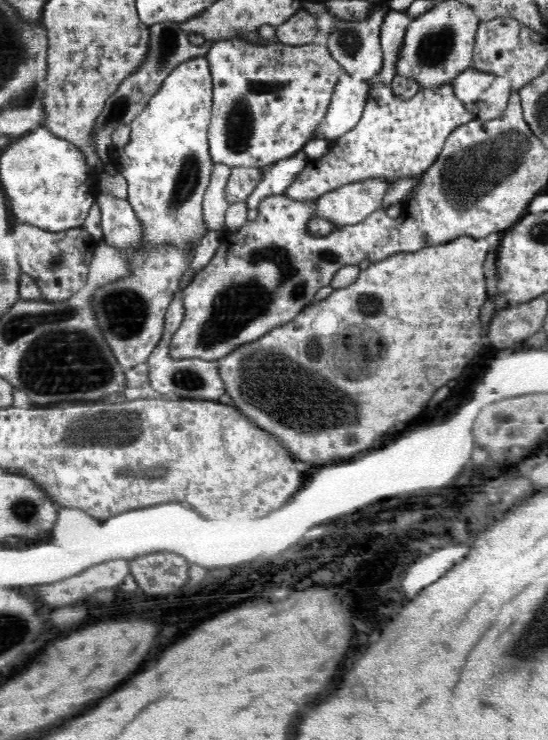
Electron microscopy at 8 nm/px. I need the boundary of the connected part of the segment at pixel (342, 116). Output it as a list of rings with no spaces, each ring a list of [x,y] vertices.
[[[344,72],[334,86],[326,116],[318,124],[317,132],[333,141],[352,130],[361,119],[369,94],[370,83],[358,81]]]

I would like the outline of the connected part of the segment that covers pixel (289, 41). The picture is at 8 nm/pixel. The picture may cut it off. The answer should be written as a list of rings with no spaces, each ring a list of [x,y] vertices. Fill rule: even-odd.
[[[299,11],[277,27],[262,25],[258,27],[261,40],[273,40],[287,45],[303,45],[312,43],[318,31],[316,19],[307,11]]]

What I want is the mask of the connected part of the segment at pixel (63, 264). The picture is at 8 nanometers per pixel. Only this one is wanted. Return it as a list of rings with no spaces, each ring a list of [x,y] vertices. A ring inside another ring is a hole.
[[[16,223],[12,232],[19,248],[17,261],[21,272],[36,281],[41,290],[42,301],[69,299],[86,284],[89,264],[99,242],[84,227],[70,227],[70,230],[52,232],[31,224]]]

